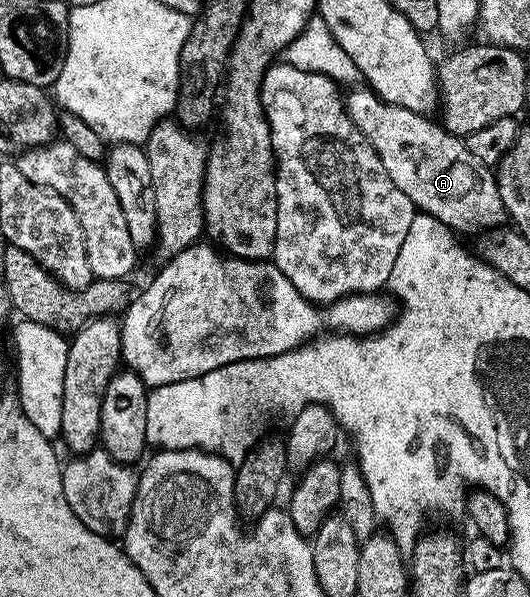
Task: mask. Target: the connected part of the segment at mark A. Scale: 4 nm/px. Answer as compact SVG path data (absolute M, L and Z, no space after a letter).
M355 86L346 93L345 107L351 121L365 134L367 141L373 146L376 154L381 158L389 178L415 204L416 209L422 210L426 215L437 218L441 223L456 233L475 232L483 234L488 230L500 227L502 220L508 219L505 206L501 202L501 190L495 181L494 171L481 158L473 158L469 154L469 146L466 139L453 135L447 131L442 123L434 119L422 116L408 108L402 108L396 104L387 104L379 99L370 87Z

